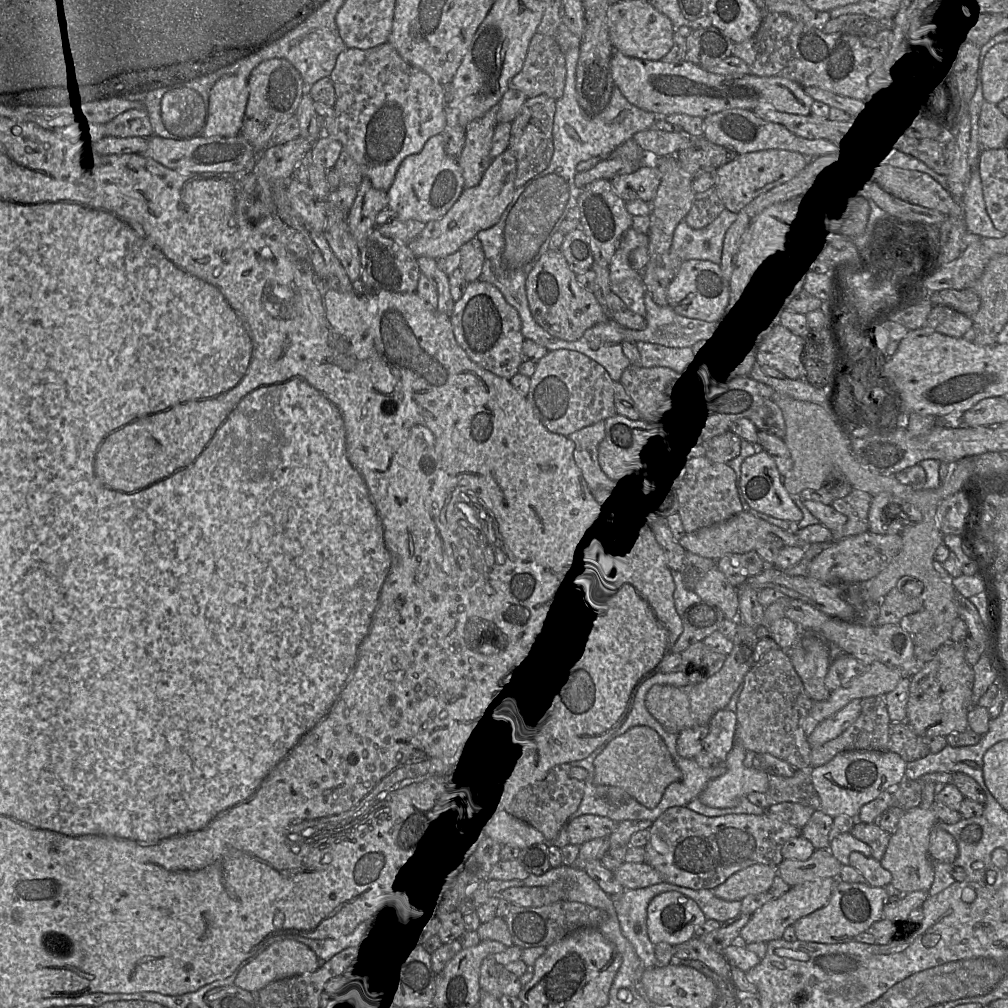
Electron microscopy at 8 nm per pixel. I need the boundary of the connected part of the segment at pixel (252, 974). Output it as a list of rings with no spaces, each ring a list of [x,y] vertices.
[[[296,940],[279,941],[246,963],[234,985],[257,992],[268,984],[303,973],[316,971],[323,962],[306,944]]]

